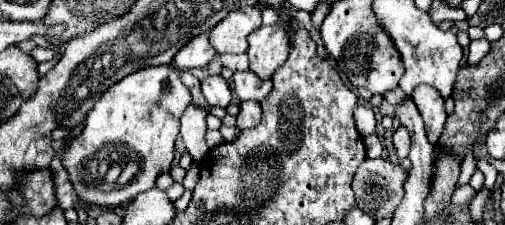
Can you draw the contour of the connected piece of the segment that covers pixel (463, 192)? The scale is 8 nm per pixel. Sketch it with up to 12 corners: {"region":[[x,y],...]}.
{"region":[[470,184],[456,190],[454,204],[466,206],[474,200],[476,190]]}

